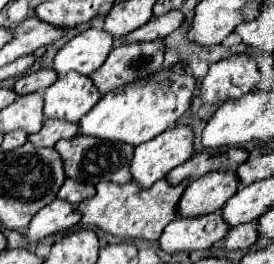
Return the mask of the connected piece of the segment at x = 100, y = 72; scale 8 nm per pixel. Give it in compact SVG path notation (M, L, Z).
M162 41L146 43L126 43L110 51L108 59L100 69L96 69L90 79L96 83L98 93L106 95L128 83L142 81L152 73L158 73L164 61Z

